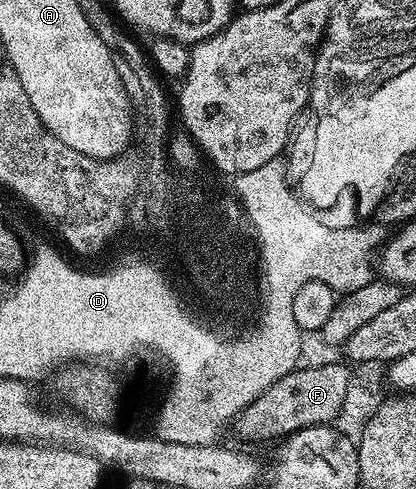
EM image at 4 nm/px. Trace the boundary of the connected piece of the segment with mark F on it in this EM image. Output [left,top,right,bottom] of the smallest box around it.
[238,361,354,443]

